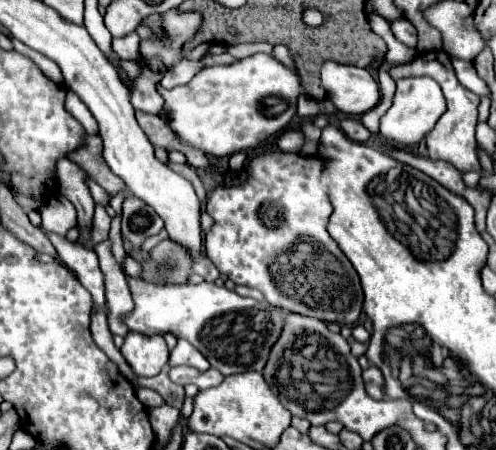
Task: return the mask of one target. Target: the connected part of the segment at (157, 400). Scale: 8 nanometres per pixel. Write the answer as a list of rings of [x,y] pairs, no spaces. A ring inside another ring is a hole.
[[[138,388],[138,390],[136,390],[136,396],[138,396],[138,400],[140,400],[144,406],[148,406],[148,408],[154,408],[154,406],[162,406],[162,404],[164,404],[162,396],[160,396],[156,390],[150,390],[150,388]]]

